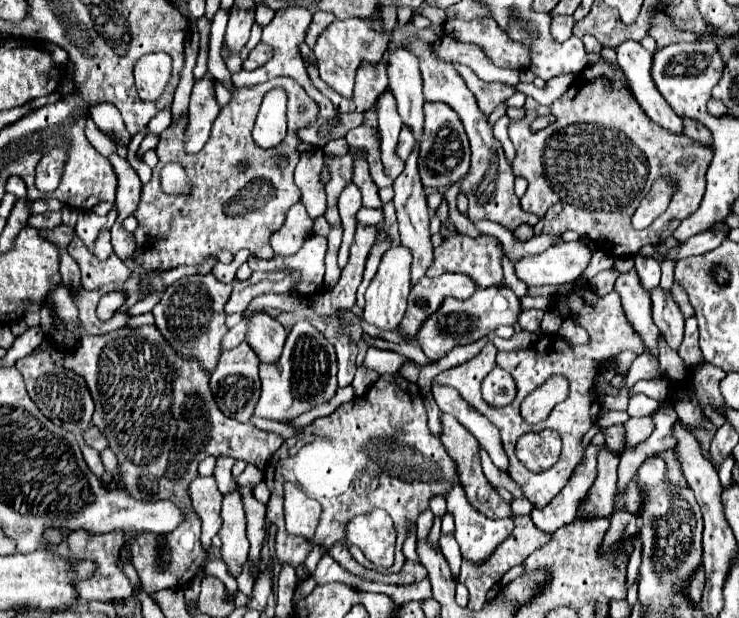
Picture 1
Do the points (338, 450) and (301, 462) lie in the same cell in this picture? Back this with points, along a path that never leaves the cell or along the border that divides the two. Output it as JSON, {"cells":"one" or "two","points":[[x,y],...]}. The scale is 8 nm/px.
{"cells":"one","points":[[319,462]]}

